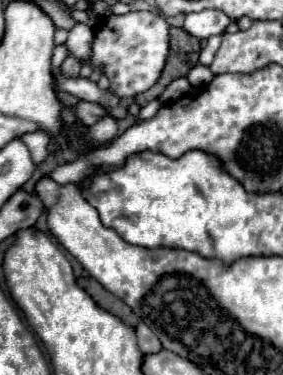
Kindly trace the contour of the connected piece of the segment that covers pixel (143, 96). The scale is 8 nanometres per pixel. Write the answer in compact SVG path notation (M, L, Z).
M171 29L171 53L169 53L167 65L163 69L163 75L159 77L159 81L149 91L139 93L135 97L135 103L139 107L145 107L149 101L157 99L173 79L185 77L189 73L189 69L193 65L197 65L197 59L199 59L197 53L199 51L201 51L199 39L193 39L193 35L189 35L183 29Z

